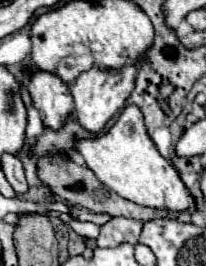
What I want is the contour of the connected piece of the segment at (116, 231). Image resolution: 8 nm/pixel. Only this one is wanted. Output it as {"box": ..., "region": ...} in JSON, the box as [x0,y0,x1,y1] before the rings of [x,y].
{"box":[96,218,143,248],"region":[[[111,218],[105,226],[101,226],[100,234],[96,239],[97,245],[99,248],[113,248],[123,242],[137,244],[141,230],[143,230],[143,220]]]}

